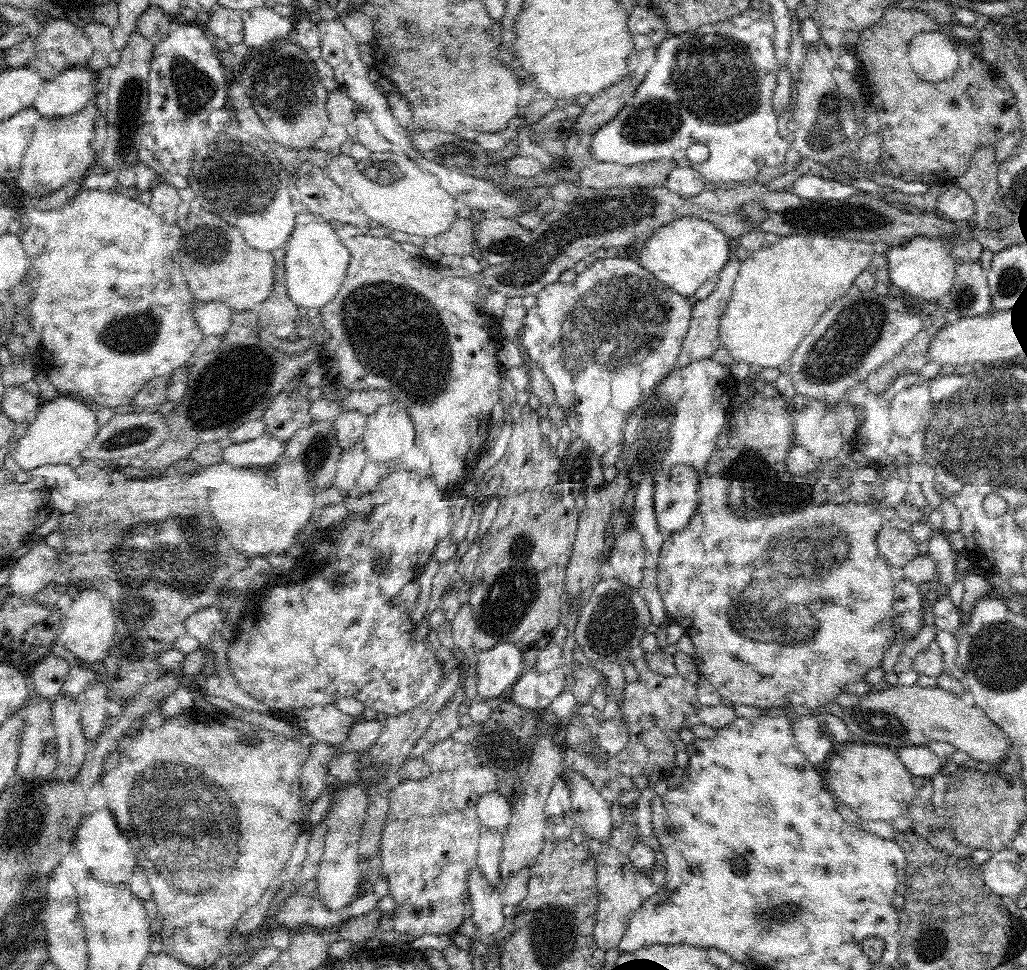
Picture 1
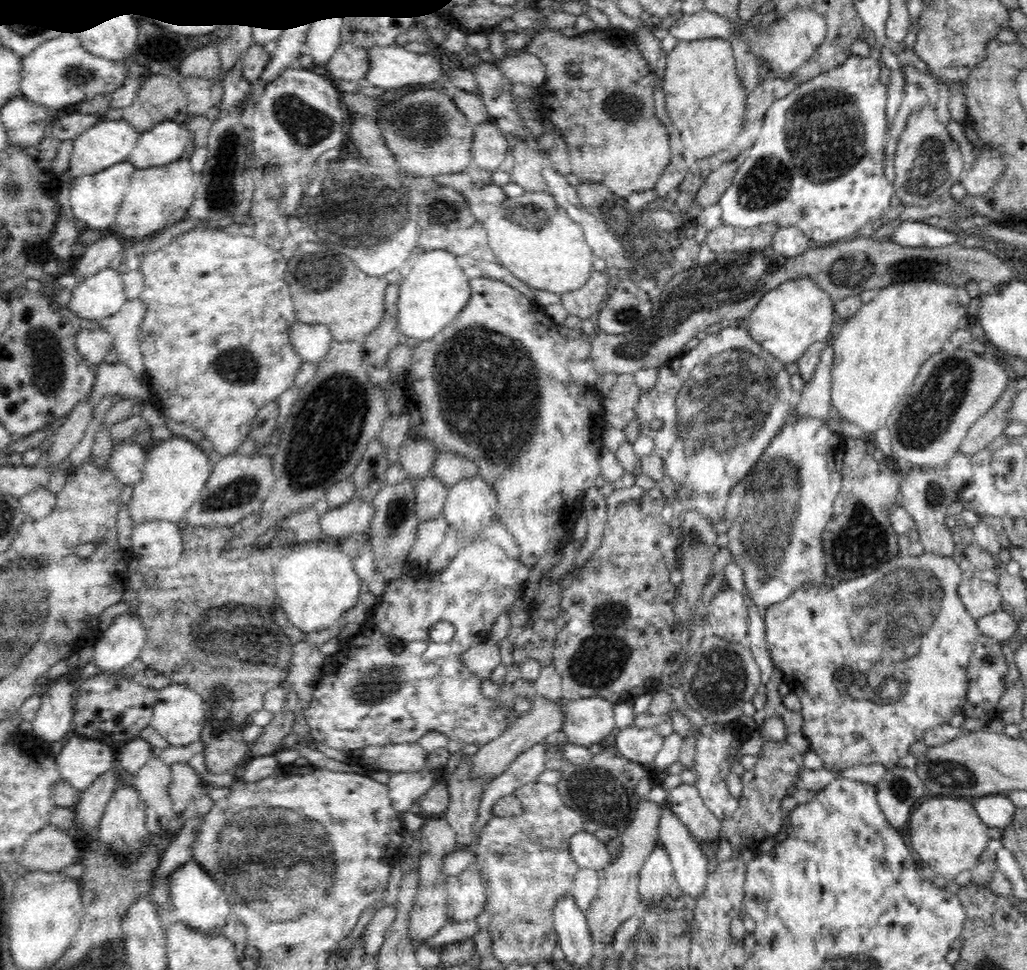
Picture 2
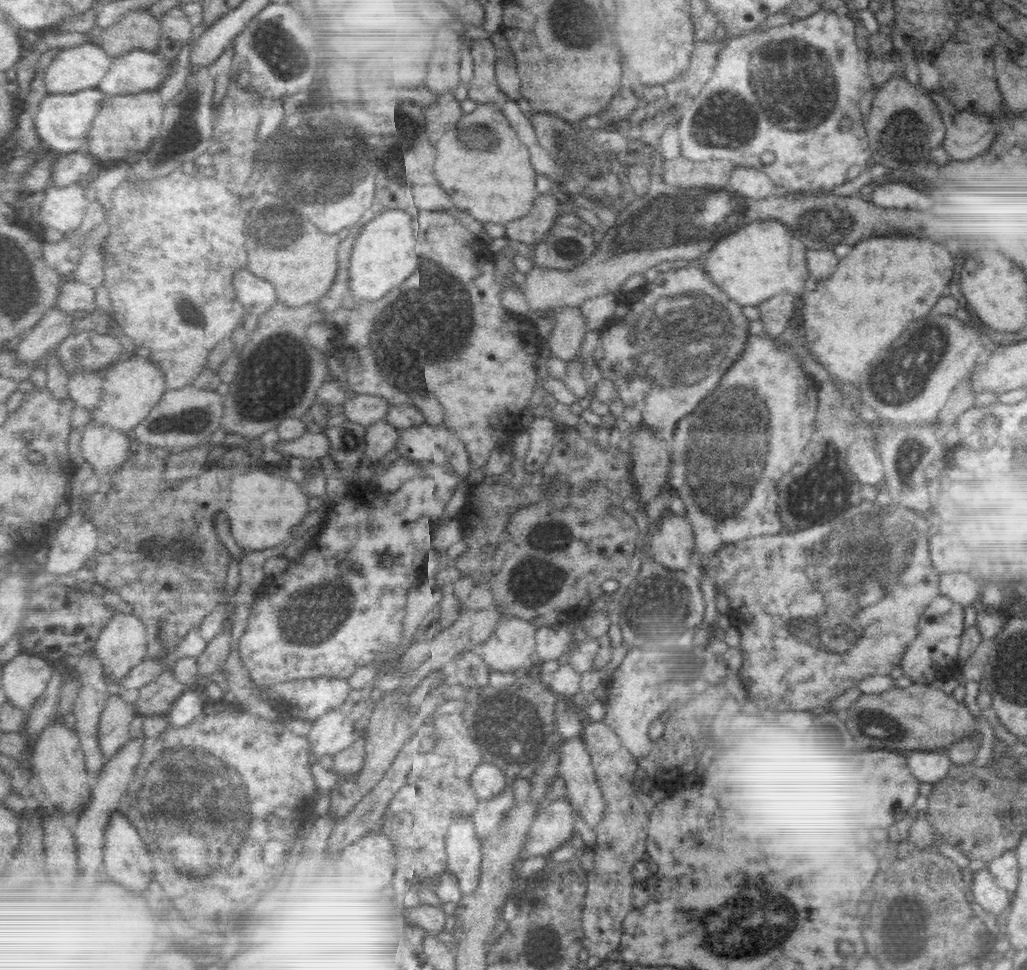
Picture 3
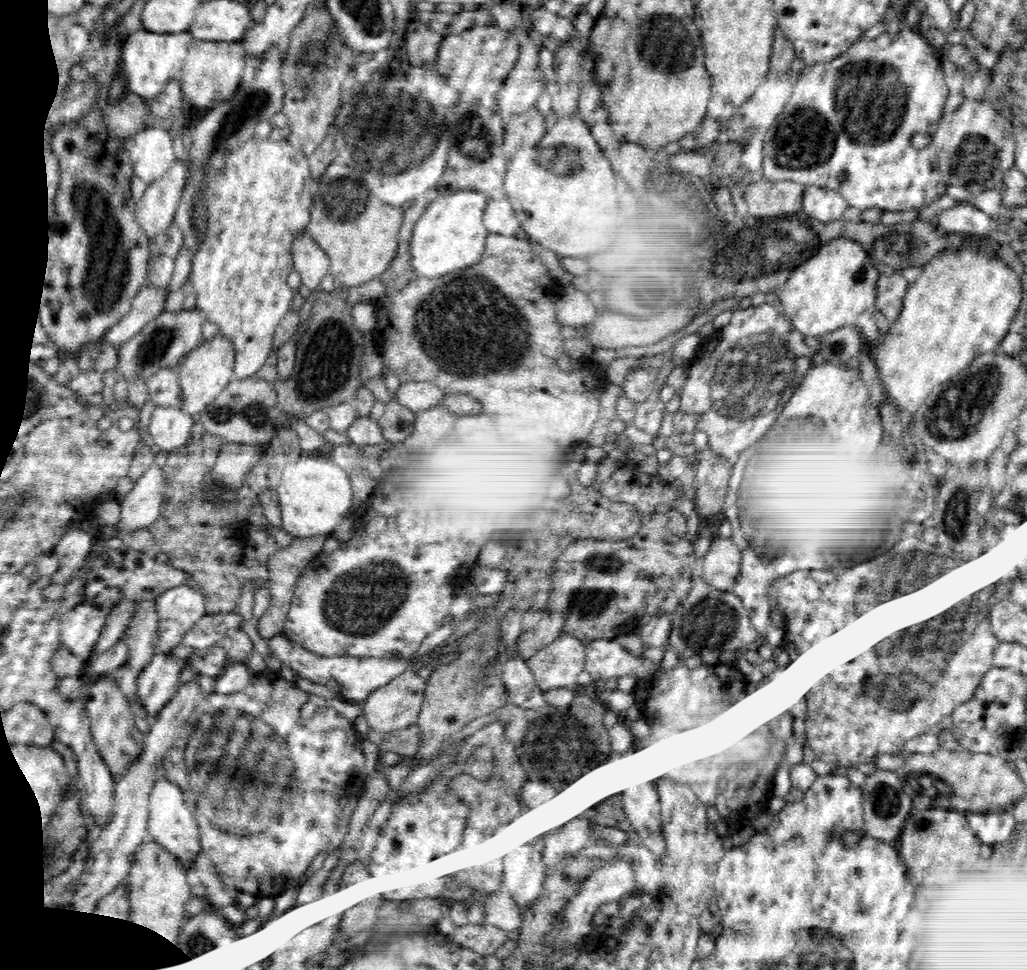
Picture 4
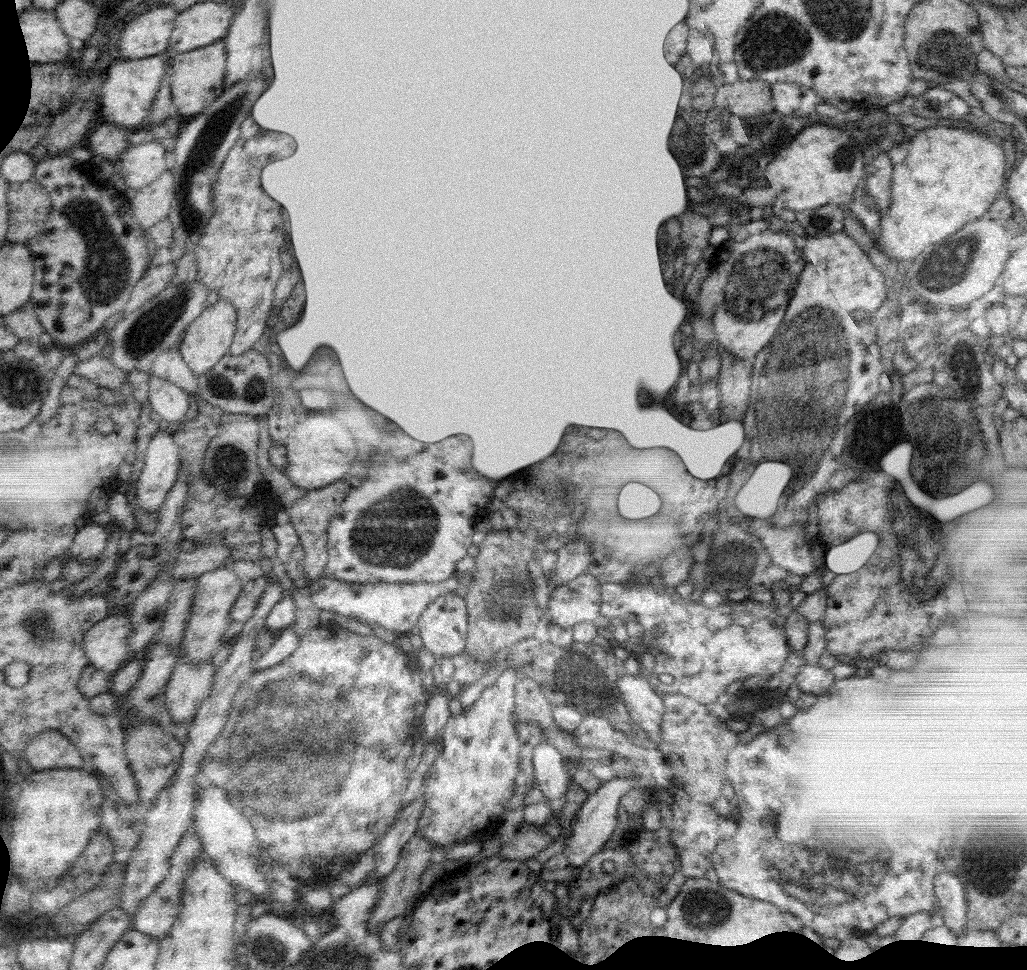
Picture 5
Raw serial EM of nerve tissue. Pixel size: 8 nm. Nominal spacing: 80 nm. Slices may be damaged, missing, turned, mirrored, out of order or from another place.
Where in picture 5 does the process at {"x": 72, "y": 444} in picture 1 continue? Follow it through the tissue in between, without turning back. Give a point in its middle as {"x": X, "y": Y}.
{"x": 209, "y": 338}

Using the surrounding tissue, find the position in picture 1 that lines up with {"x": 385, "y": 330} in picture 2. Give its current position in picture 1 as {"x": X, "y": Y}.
{"x": 281, "y": 297}

